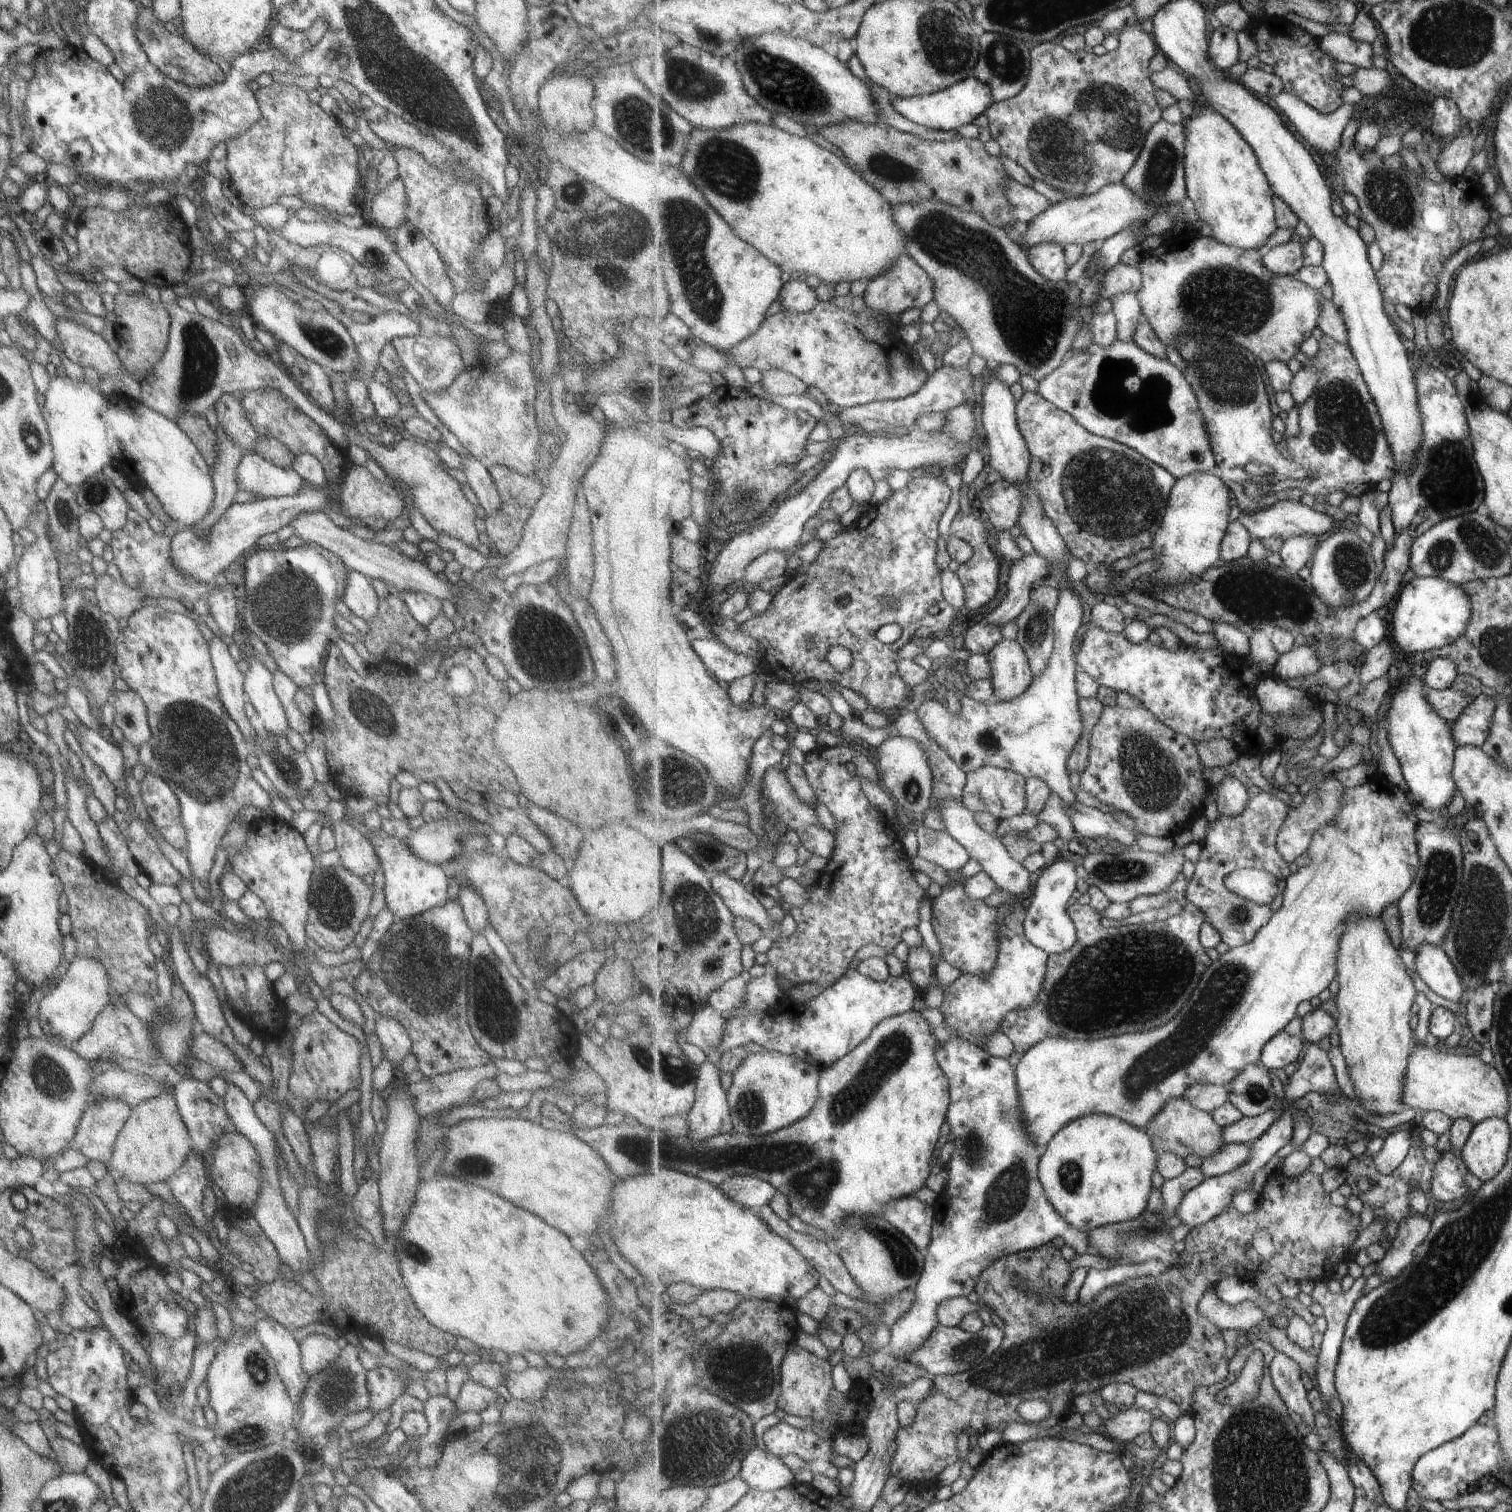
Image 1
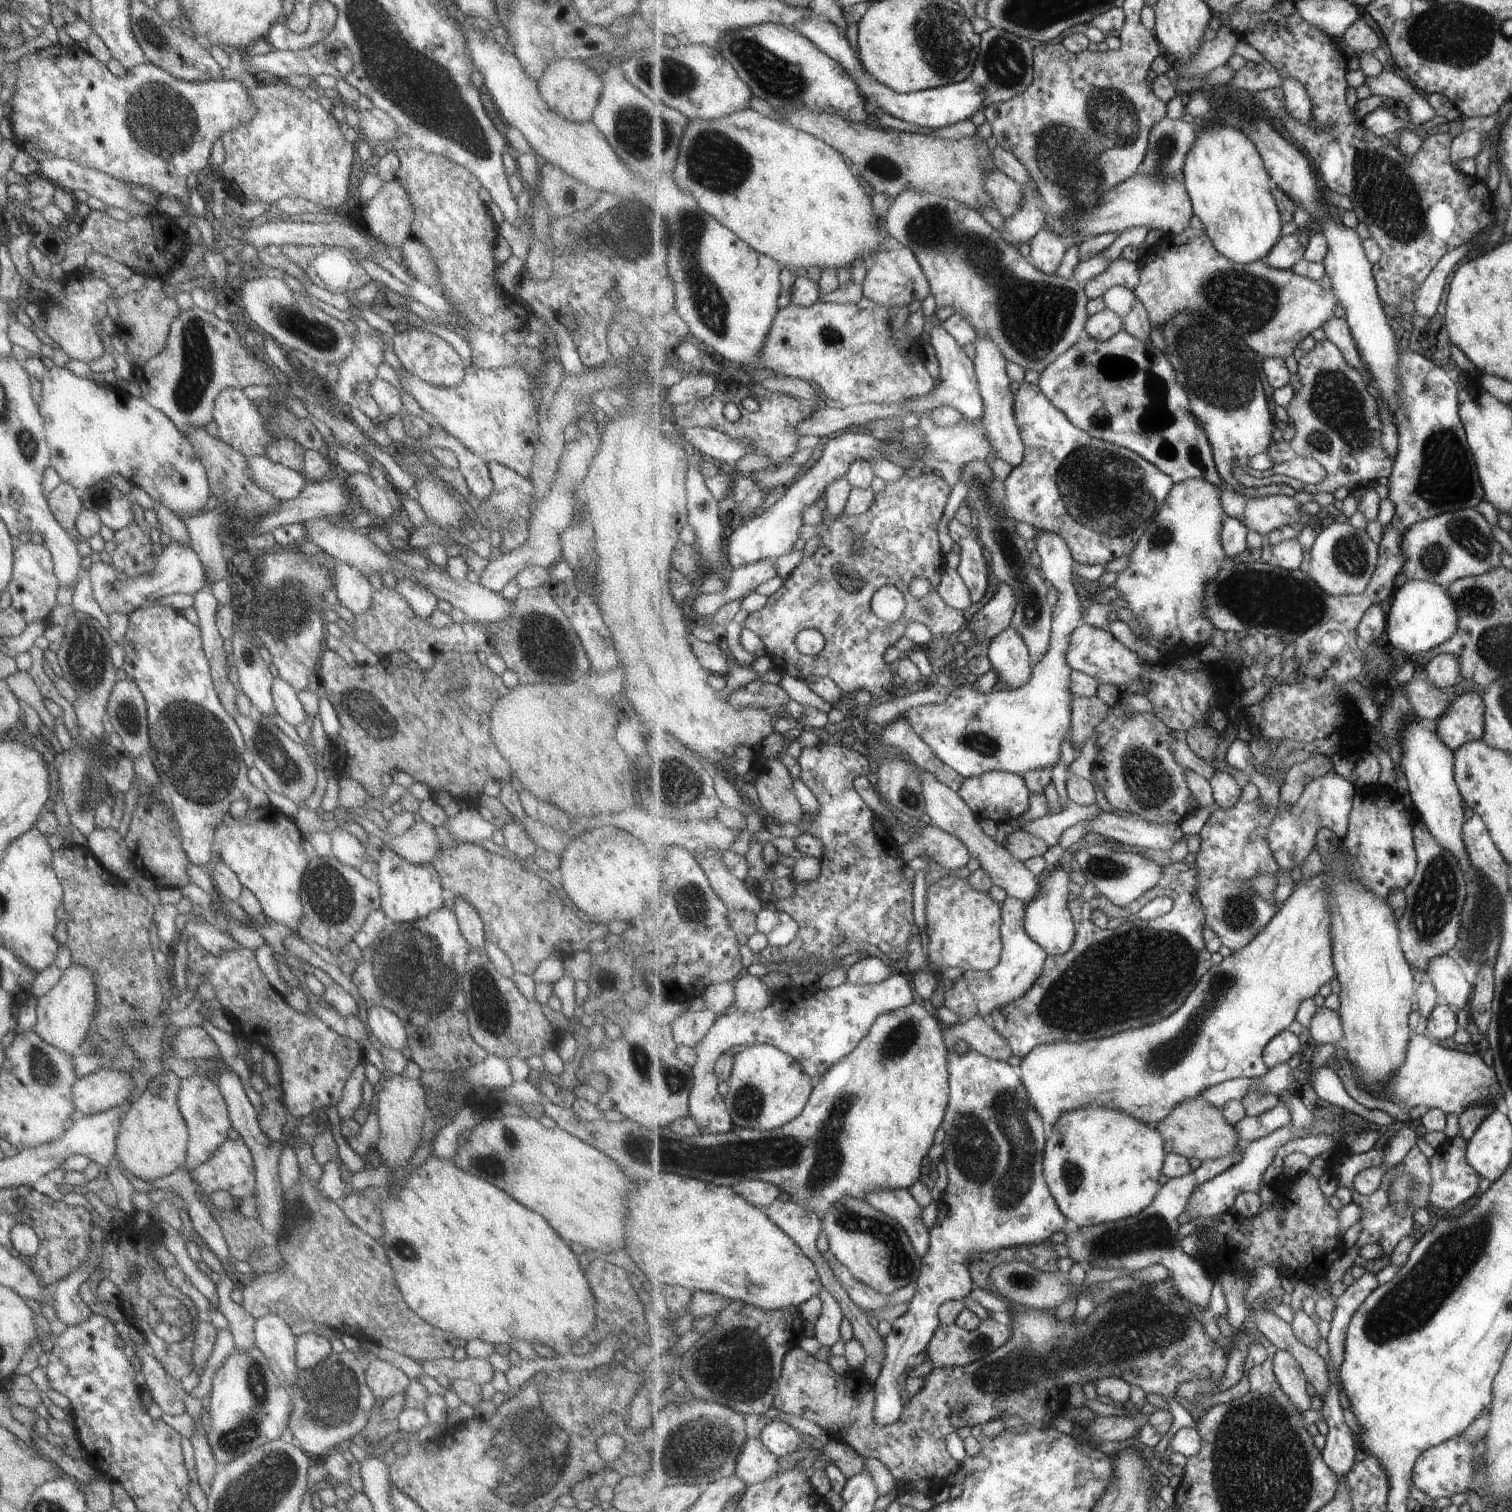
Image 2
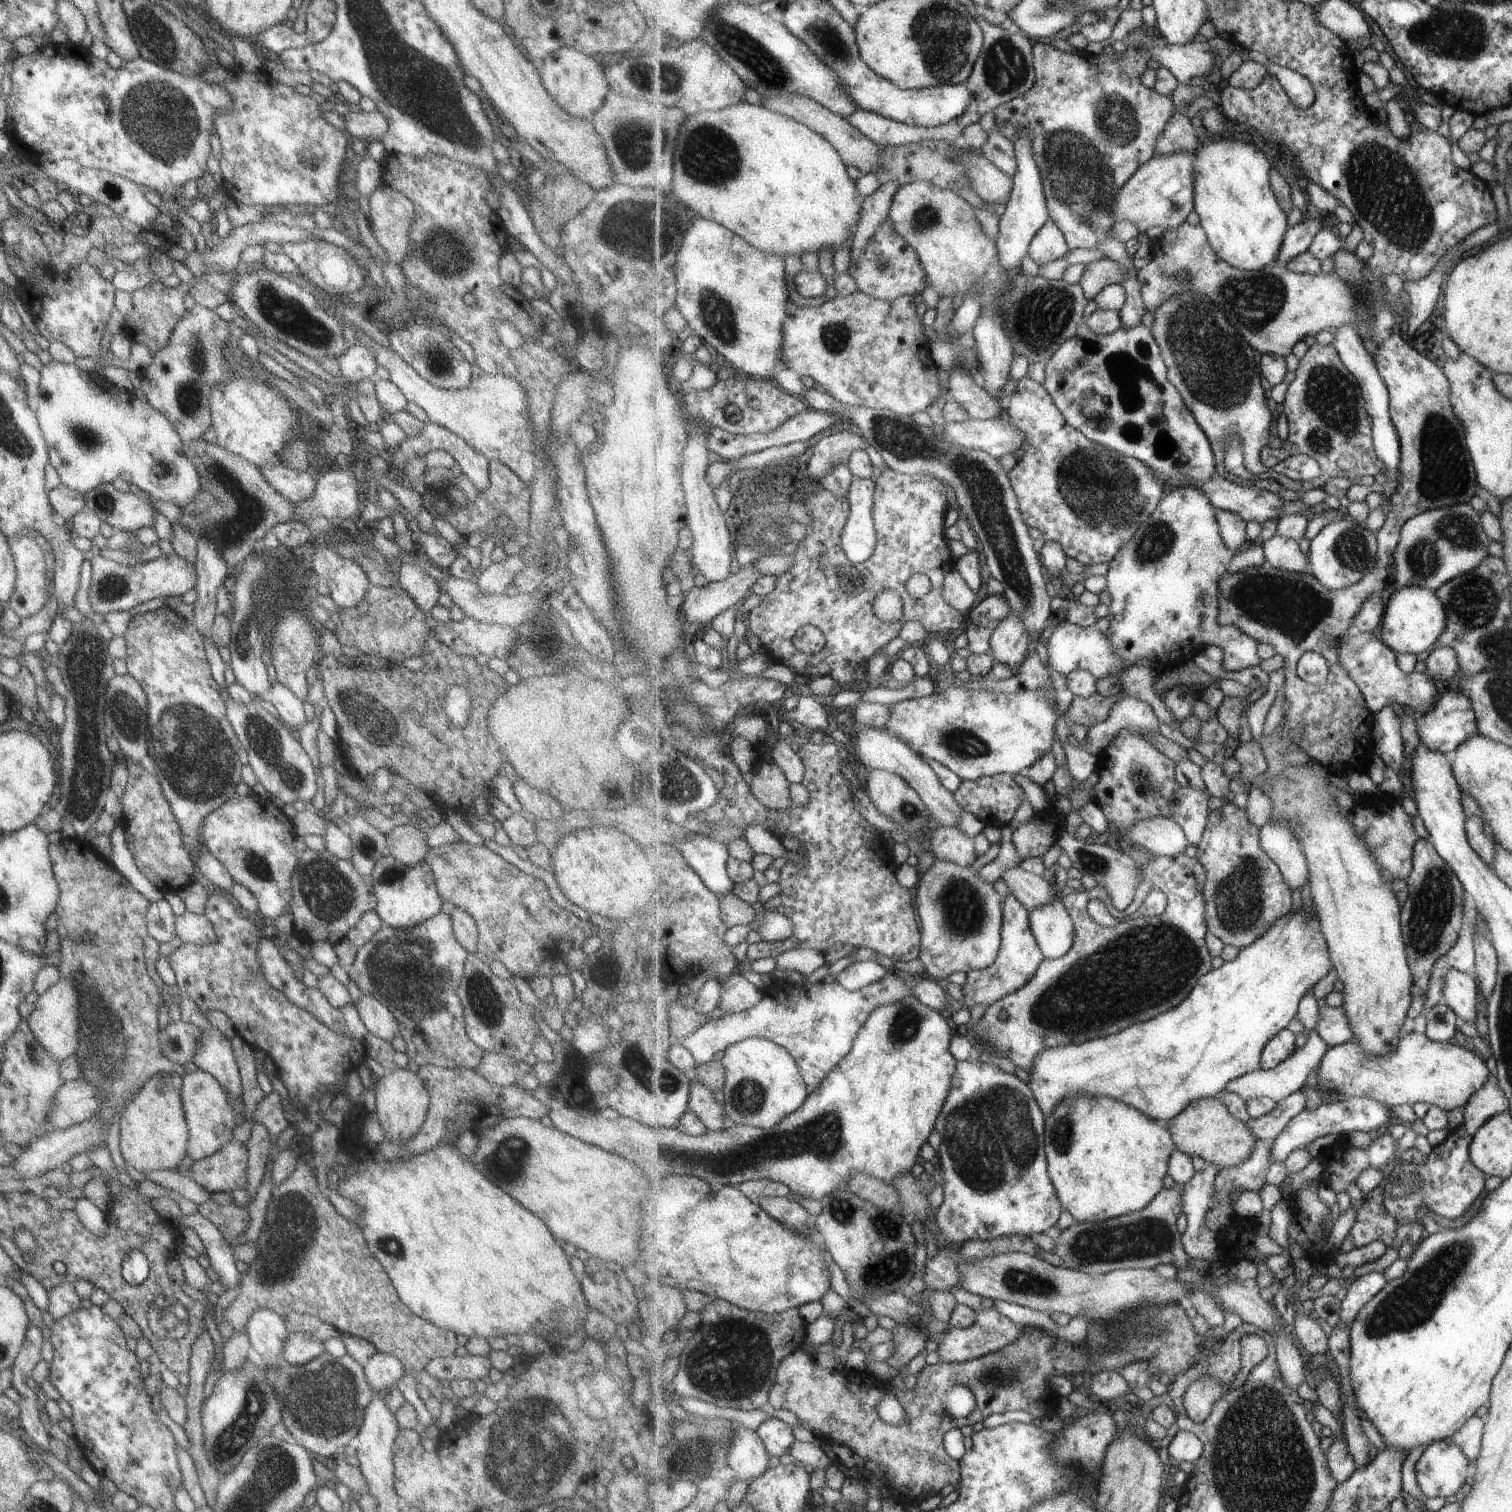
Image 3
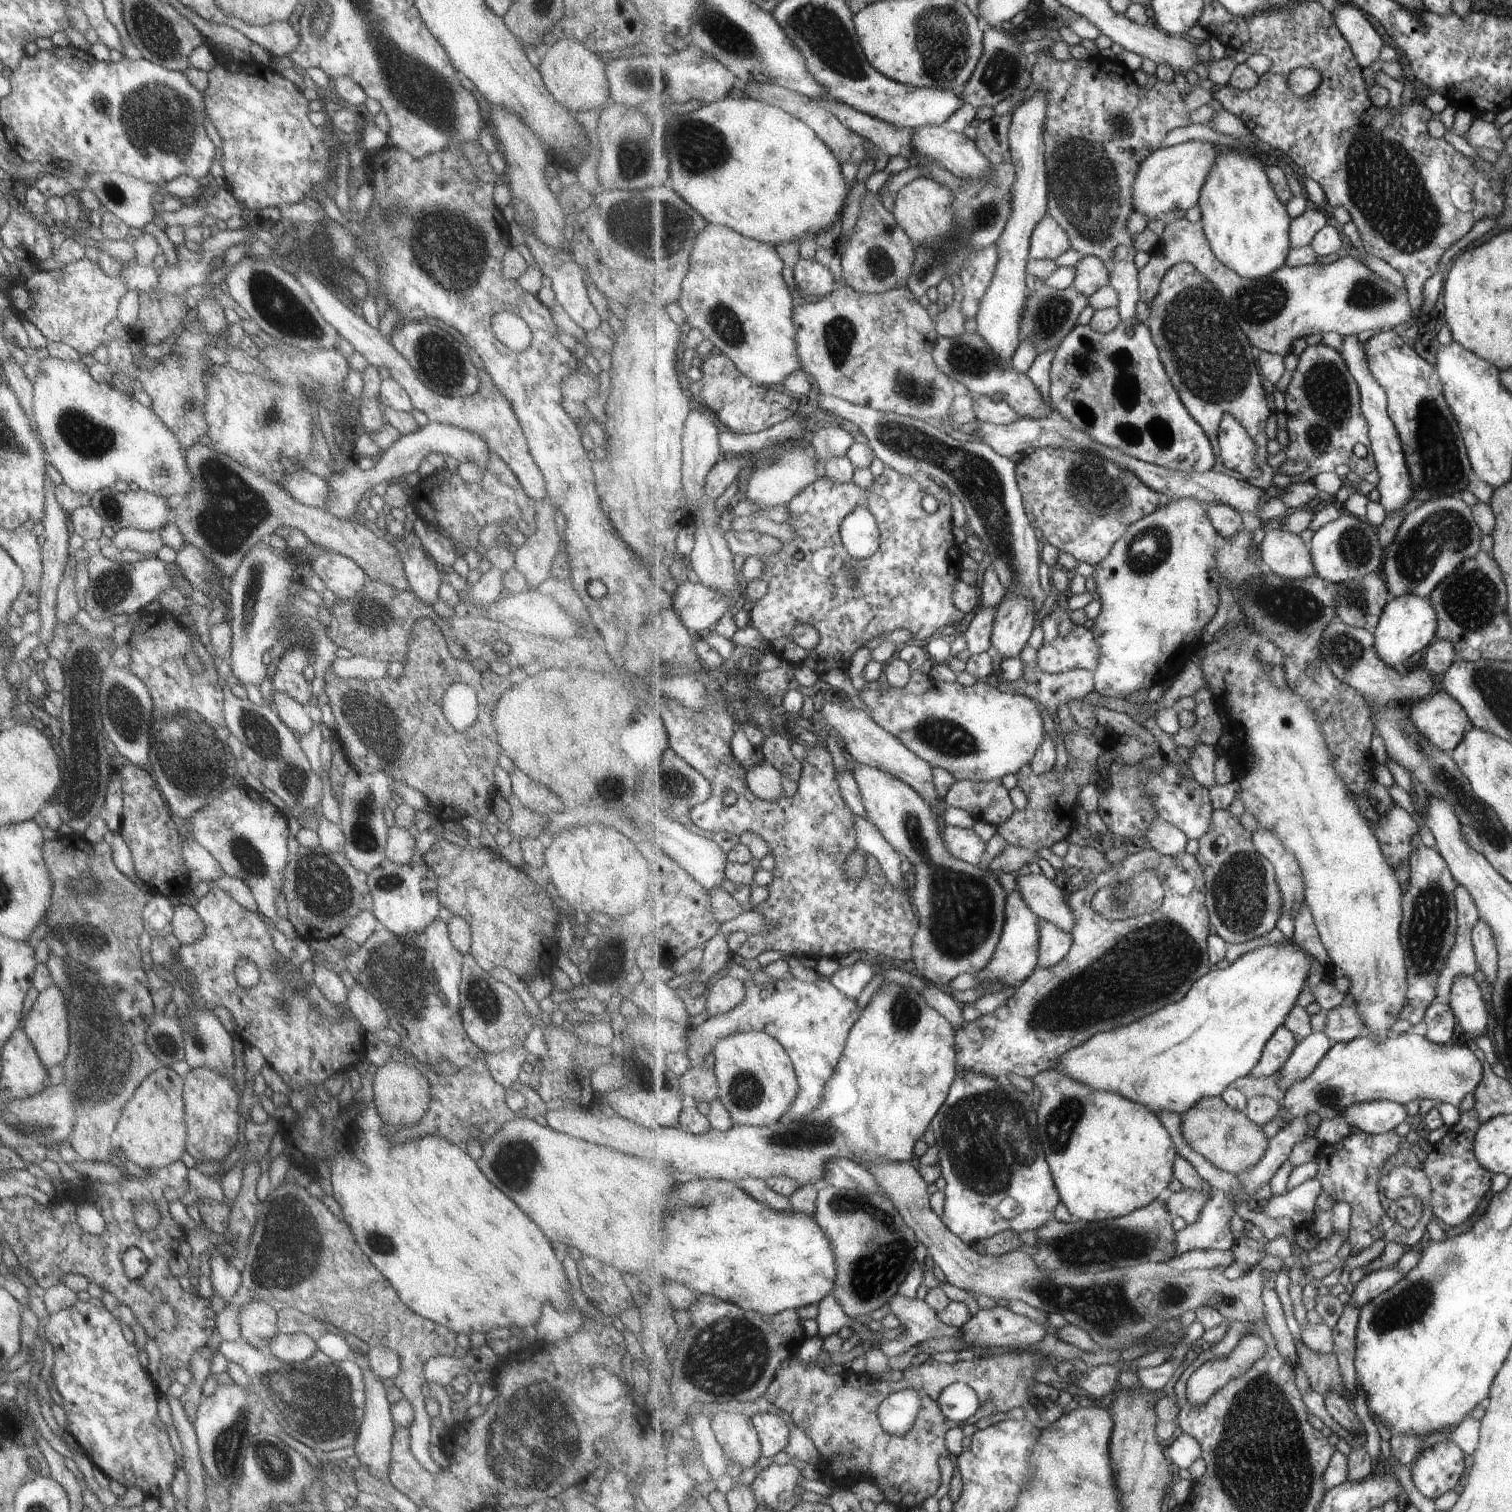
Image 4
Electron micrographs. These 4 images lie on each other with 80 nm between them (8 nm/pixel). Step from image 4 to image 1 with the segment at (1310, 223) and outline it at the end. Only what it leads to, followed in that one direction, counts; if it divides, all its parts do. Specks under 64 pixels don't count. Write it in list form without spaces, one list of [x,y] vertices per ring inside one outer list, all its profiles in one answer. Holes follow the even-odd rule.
[[[1300,241],[1288,242],[1286,245],[1275,247],[1264,255],[1264,265],[1276,275],[1295,277],[1306,265],[1304,263],[1304,246],[1305,243]]]

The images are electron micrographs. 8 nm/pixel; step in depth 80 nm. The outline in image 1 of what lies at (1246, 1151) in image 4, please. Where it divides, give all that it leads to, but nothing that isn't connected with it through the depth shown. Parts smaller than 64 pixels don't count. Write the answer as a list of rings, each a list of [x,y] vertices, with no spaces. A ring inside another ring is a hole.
[[[1183,1097],[1172,1098],[1164,1104],[1164,1109],[1144,1128],[1155,1140],[1155,1148],[1159,1154],[1175,1153],[1181,1158],[1196,1154],[1201,1159],[1210,1157],[1223,1145],[1224,1128],[1216,1121],[1212,1113],[1193,1106]]]

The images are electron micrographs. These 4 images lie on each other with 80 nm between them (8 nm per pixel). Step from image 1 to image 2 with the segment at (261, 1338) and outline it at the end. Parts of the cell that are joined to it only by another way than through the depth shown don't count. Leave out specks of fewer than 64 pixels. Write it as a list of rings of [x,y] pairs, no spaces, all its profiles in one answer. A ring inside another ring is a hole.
[[[264,1313],[255,1318],[252,1337],[252,1344],[265,1357],[277,1382],[290,1387],[299,1370],[294,1361],[294,1332],[277,1315]]]

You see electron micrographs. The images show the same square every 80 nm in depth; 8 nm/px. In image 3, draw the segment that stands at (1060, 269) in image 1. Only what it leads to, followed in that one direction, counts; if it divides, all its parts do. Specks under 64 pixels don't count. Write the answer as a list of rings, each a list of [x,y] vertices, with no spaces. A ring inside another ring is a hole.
[[[1050,220],[1033,239],[1029,256],[1039,266],[1052,263],[1057,258],[1067,256],[1070,251],[1068,239],[1056,222]]]

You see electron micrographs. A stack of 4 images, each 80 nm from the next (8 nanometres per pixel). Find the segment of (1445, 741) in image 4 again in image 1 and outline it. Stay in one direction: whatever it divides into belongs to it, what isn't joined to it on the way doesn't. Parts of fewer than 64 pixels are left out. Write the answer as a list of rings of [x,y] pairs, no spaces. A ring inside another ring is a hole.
[[[1482,694],[1476,698],[1453,724],[1453,736],[1459,745],[1482,747],[1489,738],[1497,710],[1497,699]]]

